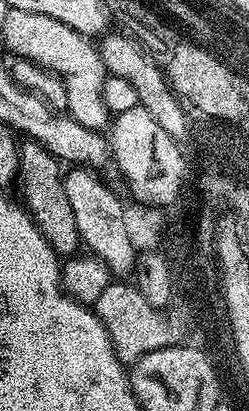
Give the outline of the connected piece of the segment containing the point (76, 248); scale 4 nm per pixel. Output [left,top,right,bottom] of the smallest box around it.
[16,139,82,257]

